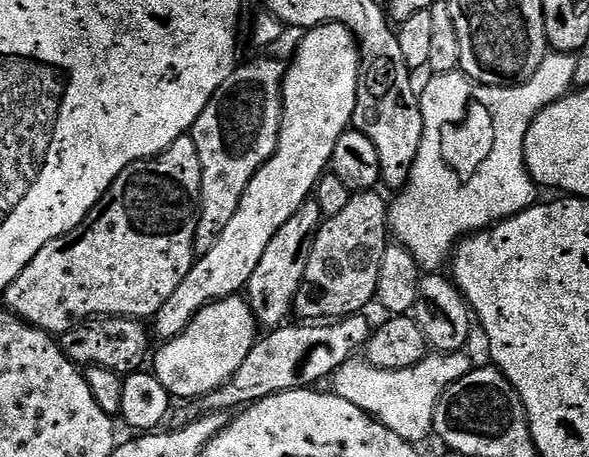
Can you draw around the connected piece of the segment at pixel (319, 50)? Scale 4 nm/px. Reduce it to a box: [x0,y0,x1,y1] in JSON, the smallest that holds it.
[155,24,361,341]

